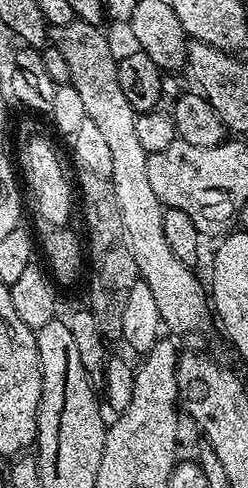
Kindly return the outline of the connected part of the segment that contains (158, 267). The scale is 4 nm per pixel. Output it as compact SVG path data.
M94 23L57 25L49 31L50 46L61 49L69 65L69 86L77 89L81 101L85 104L87 118L97 125L97 130L105 136L105 145L109 149L109 161L113 165L110 180L113 193L117 196L117 206L121 209L121 225L127 234L129 253L137 261L139 277L149 285L153 292L153 301L157 301L157 313L163 318L162 326L177 334L186 331L199 331L207 323L209 315L209 291L194 274L169 249L165 237L165 210L163 202L153 193L149 182L148 153L141 149L141 140L137 137L137 112L125 98L121 84L117 82L117 54L111 48L109 40L103 36L102 26Z

